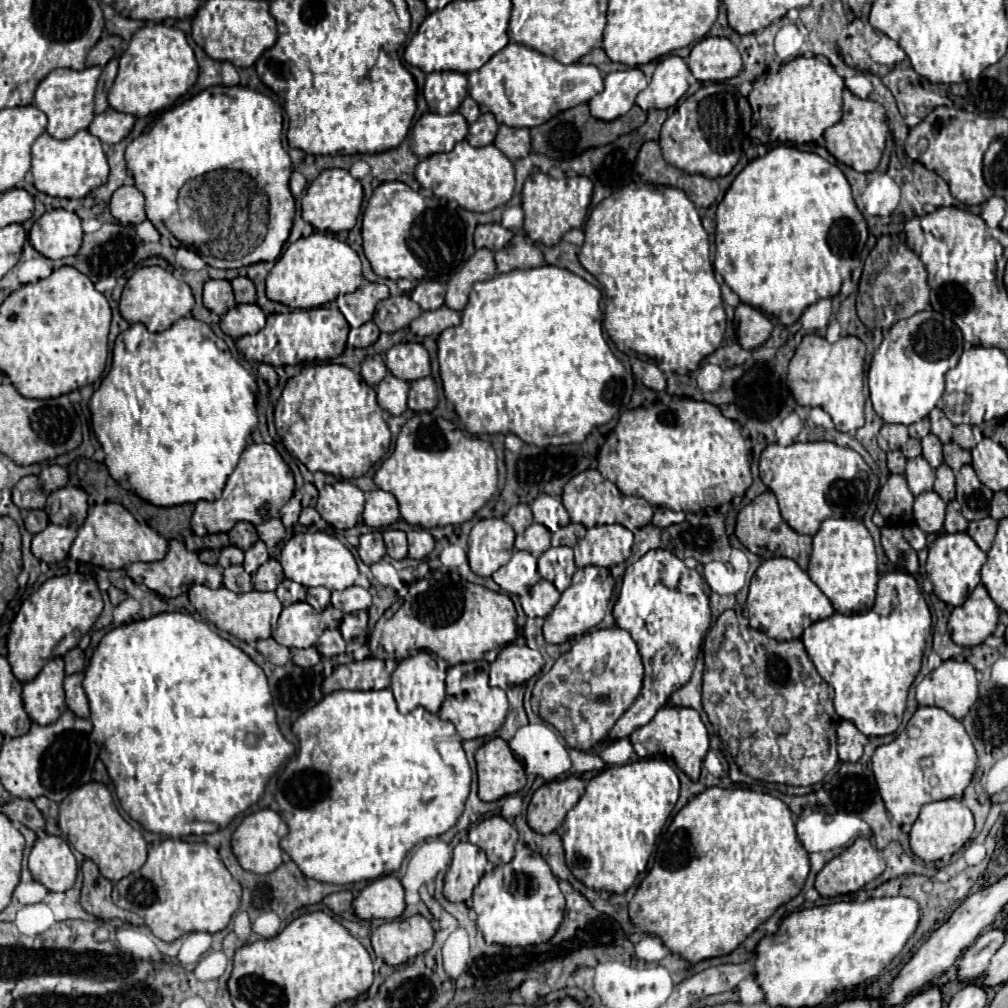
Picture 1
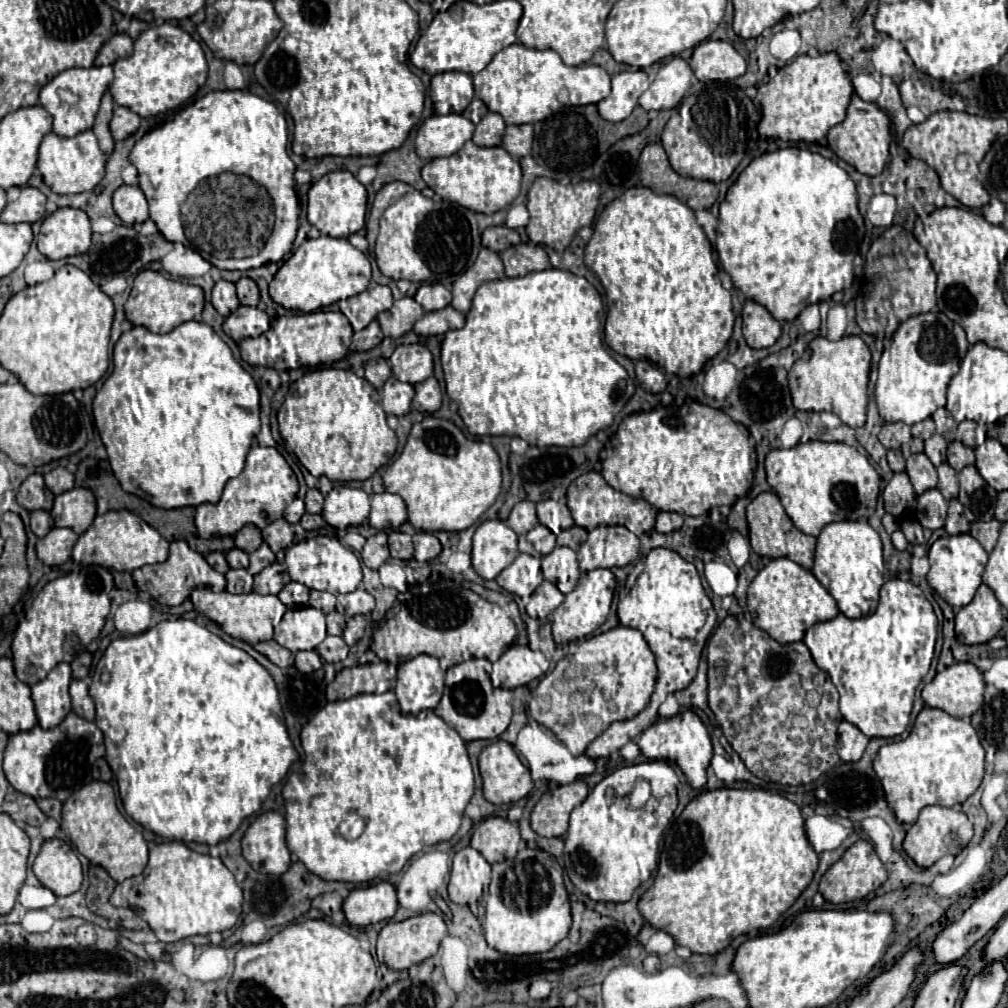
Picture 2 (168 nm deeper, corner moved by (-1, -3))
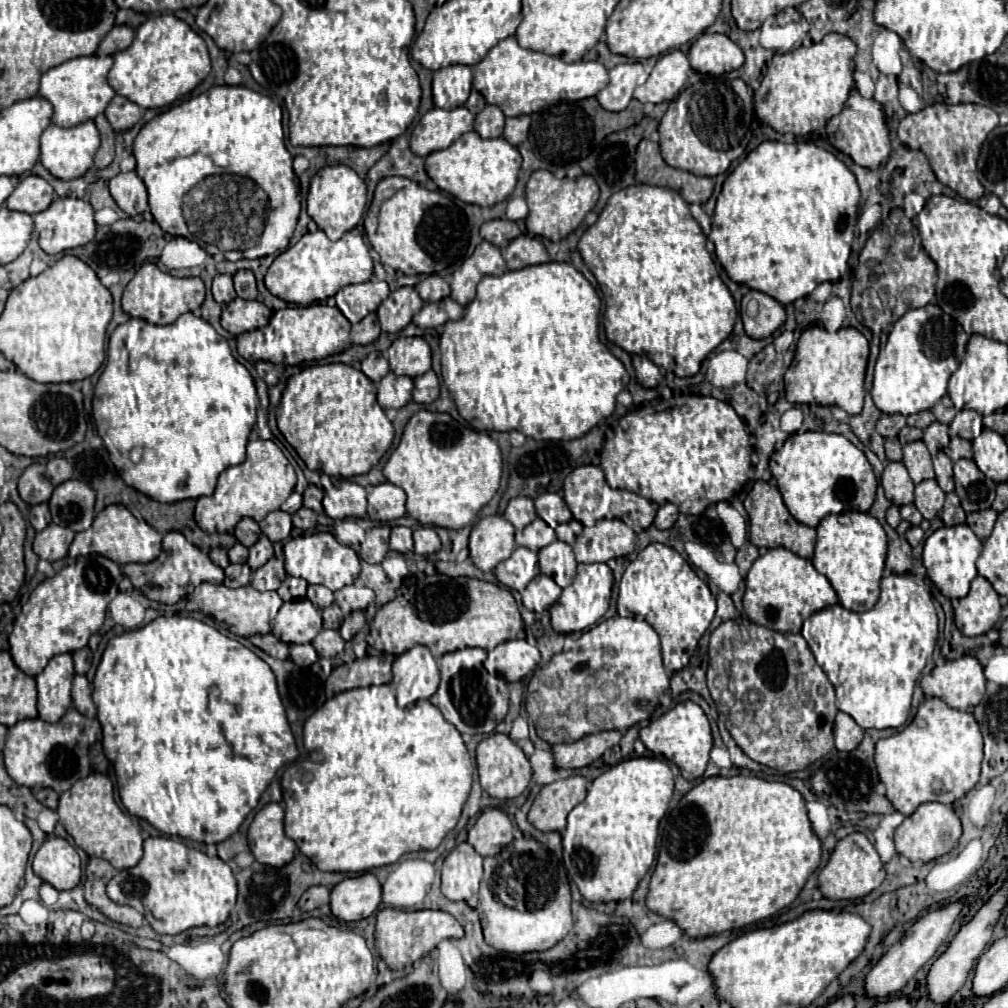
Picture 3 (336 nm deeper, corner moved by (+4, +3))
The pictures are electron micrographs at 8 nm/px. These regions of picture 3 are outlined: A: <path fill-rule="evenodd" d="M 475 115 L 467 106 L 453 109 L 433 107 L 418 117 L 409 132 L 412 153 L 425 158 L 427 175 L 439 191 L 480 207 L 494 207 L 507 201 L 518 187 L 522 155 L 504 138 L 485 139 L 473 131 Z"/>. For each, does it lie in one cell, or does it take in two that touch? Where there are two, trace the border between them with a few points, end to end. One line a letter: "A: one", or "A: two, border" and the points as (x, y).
A: two, border (472, 131), (470, 130), (460, 135), (450, 145), (431, 151), (424, 157)

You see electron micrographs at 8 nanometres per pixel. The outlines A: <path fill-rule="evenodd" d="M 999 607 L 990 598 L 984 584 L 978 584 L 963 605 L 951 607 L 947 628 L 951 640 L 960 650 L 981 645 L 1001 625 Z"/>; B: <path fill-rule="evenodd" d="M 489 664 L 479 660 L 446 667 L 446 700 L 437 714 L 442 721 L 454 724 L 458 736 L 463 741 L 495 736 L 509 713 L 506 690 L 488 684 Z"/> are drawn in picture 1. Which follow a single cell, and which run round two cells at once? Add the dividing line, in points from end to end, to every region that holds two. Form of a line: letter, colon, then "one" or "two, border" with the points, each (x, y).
A: one
B: one

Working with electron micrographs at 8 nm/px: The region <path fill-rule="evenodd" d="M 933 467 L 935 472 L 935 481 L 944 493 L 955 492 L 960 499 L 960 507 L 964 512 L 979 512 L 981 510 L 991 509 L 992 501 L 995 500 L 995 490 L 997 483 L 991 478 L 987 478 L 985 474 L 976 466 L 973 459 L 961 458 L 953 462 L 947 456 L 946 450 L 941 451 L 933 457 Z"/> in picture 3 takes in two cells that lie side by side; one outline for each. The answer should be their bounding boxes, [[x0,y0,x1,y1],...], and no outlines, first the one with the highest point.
[[933,450,955,493],[953,458,997,515]]

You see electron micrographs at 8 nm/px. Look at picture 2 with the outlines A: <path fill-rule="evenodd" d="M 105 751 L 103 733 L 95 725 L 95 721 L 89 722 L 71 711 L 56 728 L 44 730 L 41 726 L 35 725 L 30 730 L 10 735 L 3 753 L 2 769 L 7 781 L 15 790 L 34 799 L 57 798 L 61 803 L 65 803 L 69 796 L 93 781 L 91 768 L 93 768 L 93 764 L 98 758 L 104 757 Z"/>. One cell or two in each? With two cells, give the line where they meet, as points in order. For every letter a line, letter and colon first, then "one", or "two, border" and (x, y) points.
A: one

